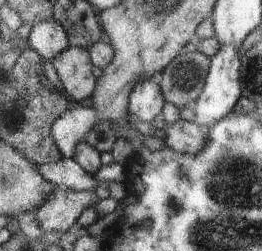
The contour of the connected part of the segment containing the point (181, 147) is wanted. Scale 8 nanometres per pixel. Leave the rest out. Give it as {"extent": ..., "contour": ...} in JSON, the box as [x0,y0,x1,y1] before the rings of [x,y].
{"extent":[164,118,208,156],"contour":[[[178,118],[174,124],[164,126],[166,147],[179,153],[192,154],[196,156],[198,152],[208,149],[208,139],[205,130],[196,123],[184,121]]]}

